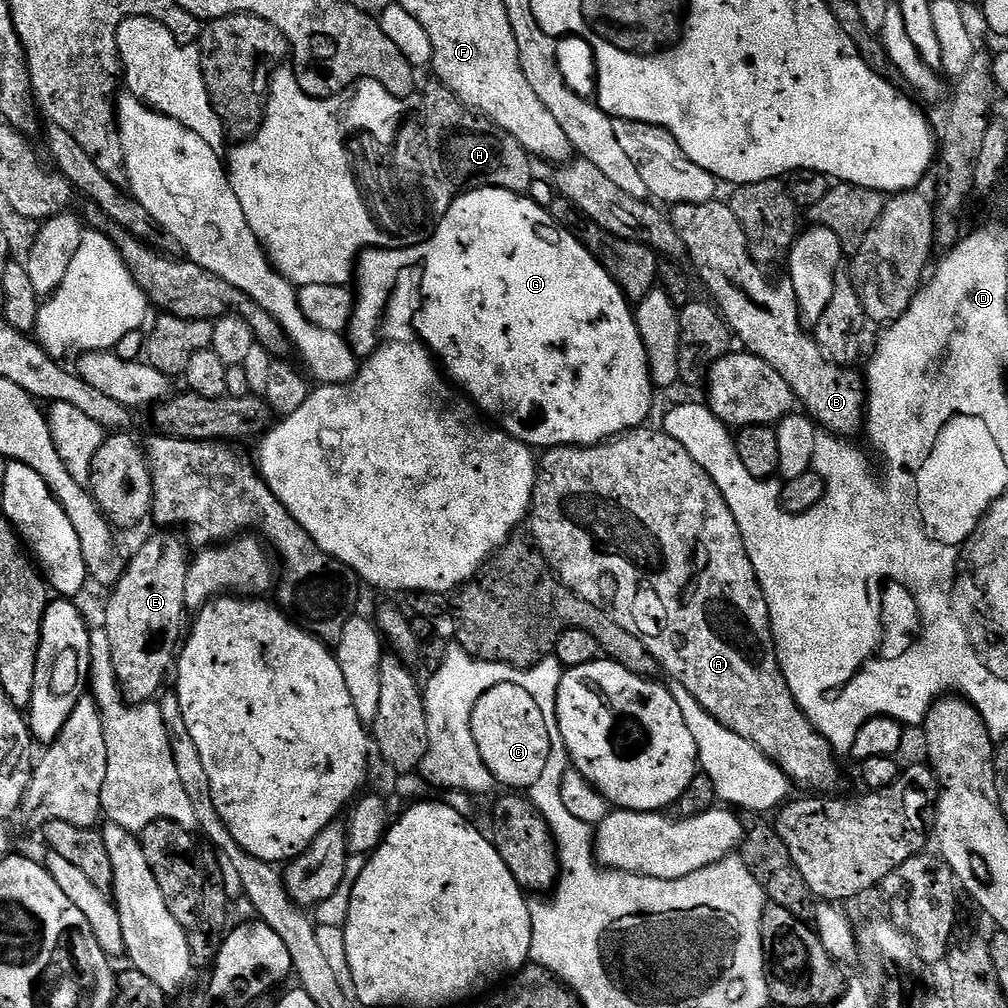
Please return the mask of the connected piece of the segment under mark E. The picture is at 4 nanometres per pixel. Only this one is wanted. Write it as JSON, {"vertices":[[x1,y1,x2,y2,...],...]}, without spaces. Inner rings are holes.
{"vertices":[[160,530,157,533,157,536,150,537,133,554,132,560,130,556,122,578,115,588,111,589,109,596,112,597,104,608,104,620,102,620,106,634,110,634,110,654,114,654,114,670,120,683,120,693,130,704,146,704,155,701,161,695,160,687,164,684,164,675,167,672,169,675,173,671,174,661,178,656,178,645,186,628,184,603,190,552,179,535,168,530]]}

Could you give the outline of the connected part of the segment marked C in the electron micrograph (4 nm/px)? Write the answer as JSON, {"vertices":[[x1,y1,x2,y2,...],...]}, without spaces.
{"vertices":[[495,686,480,701,473,713,472,728,480,756,496,782,508,790,522,792,530,790,538,782,546,768,550,752,548,727,536,704,529,700,525,691,516,687]]}

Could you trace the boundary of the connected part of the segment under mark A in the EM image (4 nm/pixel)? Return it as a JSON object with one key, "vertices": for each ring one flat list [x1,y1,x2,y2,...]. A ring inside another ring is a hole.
{"vertices":[[641,426,631,428,629,432,605,440,602,444,591,446,573,446,571,448,549,448,539,457,536,469,536,485,532,495,532,506,526,517,532,523,531,539,553,572,560,577,560,583,574,594,586,598,598,610,607,612,626,630,634,634,650,654,660,663,665,673,672,675,675,683,686,686,694,698,716,719,726,730,746,738,766,758,770,758,787,774,793,785,801,784,804,788,832,788,840,780,840,768,836,765,837,757,832,747,822,738,822,734,808,721,804,711,798,706,794,694,790,694,790,686,782,674,780,664,776,660,776,644,772,641,772,623,770,610,766,606,766,598,760,589,758,578,754,574,754,566,746,554,742,534,738,524,730,512,726,498,719,492,718,486,711,480,710,474,694,462,682,443,675,441,670,434,659,427]]}

